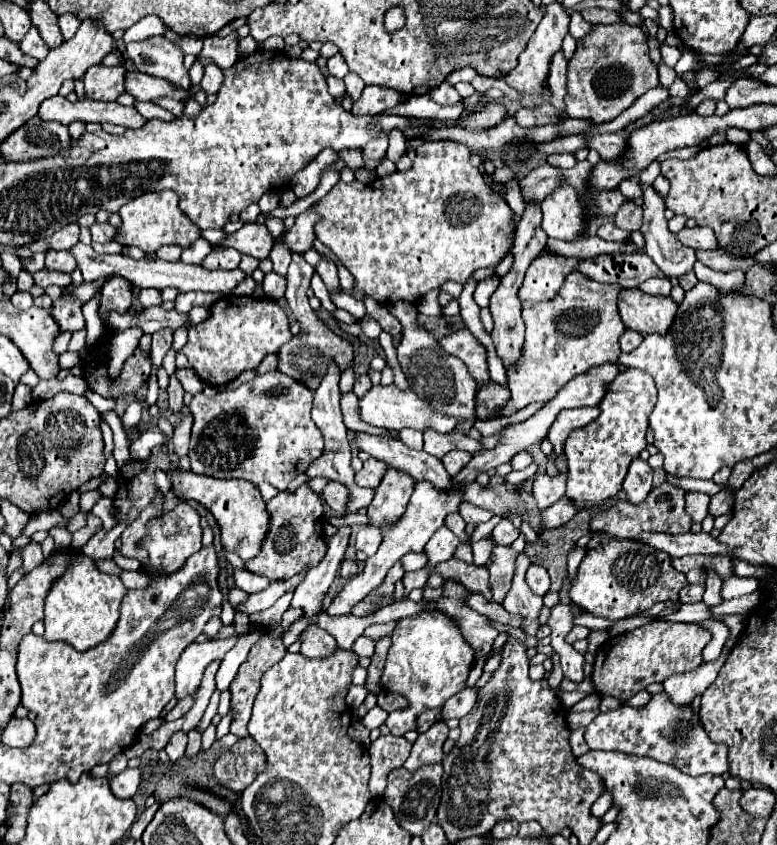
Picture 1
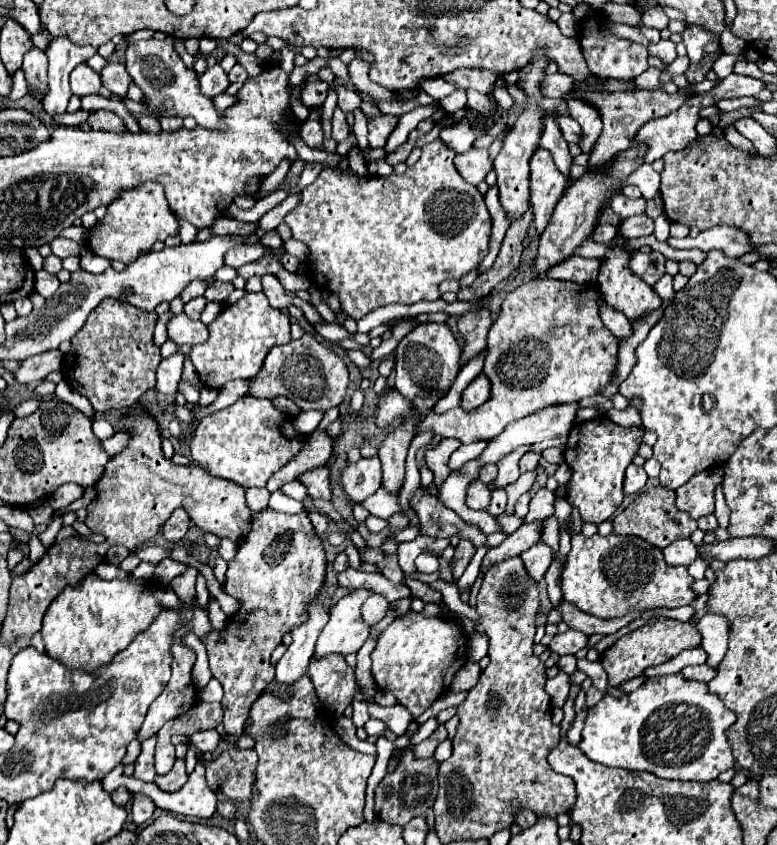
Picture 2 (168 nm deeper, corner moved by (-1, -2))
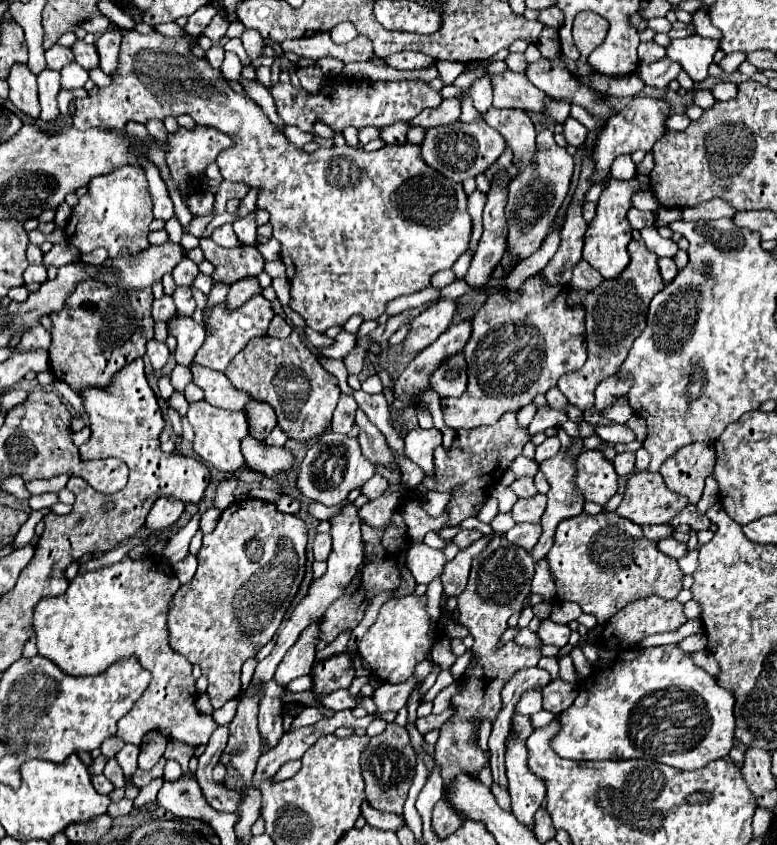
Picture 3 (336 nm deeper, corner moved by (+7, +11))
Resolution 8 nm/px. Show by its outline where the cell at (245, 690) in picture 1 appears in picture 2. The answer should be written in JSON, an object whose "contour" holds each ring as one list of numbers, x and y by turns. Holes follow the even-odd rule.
{"contour":[[262,509,252,515,252,525,248,535,238,543,236,557,232,563,228,563,226,581,222,585,222,591,232,595,240,601,240,609,232,619,226,621,226,627,222,631,210,631,202,637,202,643,206,645,208,663,212,677,220,681,224,689,222,697,222,709,224,709,224,729,232,735,242,733,244,721,248,719,250,705,260,697,264,687,274,677,274,667,270,665,272,651,282,643,282,637,302,625,306,621,306,605,314,601,318,595,326,573,326,555,320,537,316,535,308,511,302,511,298,515,286,515,276,513,272,509]]}

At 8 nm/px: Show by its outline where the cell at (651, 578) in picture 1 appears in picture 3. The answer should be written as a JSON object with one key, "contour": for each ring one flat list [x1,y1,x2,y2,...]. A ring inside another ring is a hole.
{"contour":[[600,512,596,516,578,514,558,524,554,546,548,552,548,566,556,578,558,600,580,604,586,614,596,616,598,624,604,624,634,600,652,594,664,600,676,598,684,580,676,558,662,554,644,538,638,524,614,512]]}

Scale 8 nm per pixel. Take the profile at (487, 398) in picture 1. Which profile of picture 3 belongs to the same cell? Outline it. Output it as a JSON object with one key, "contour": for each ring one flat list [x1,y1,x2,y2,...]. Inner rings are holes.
{"contour":[[464,354,452,356,432,376,432,390,436,390,442,398,462,396,466,392,466,386,468,386,468,374,466,374]]}

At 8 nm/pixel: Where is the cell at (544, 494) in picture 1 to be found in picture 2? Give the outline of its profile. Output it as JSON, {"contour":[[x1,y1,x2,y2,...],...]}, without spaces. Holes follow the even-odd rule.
{"contour":[[540,489,540,491,532,497,532,501,530,501,528,507,530,507,530,511,528,511,528,515,524,517,526,523,546,519,548,515,554,513,554,493,548,491,548,489]]}

